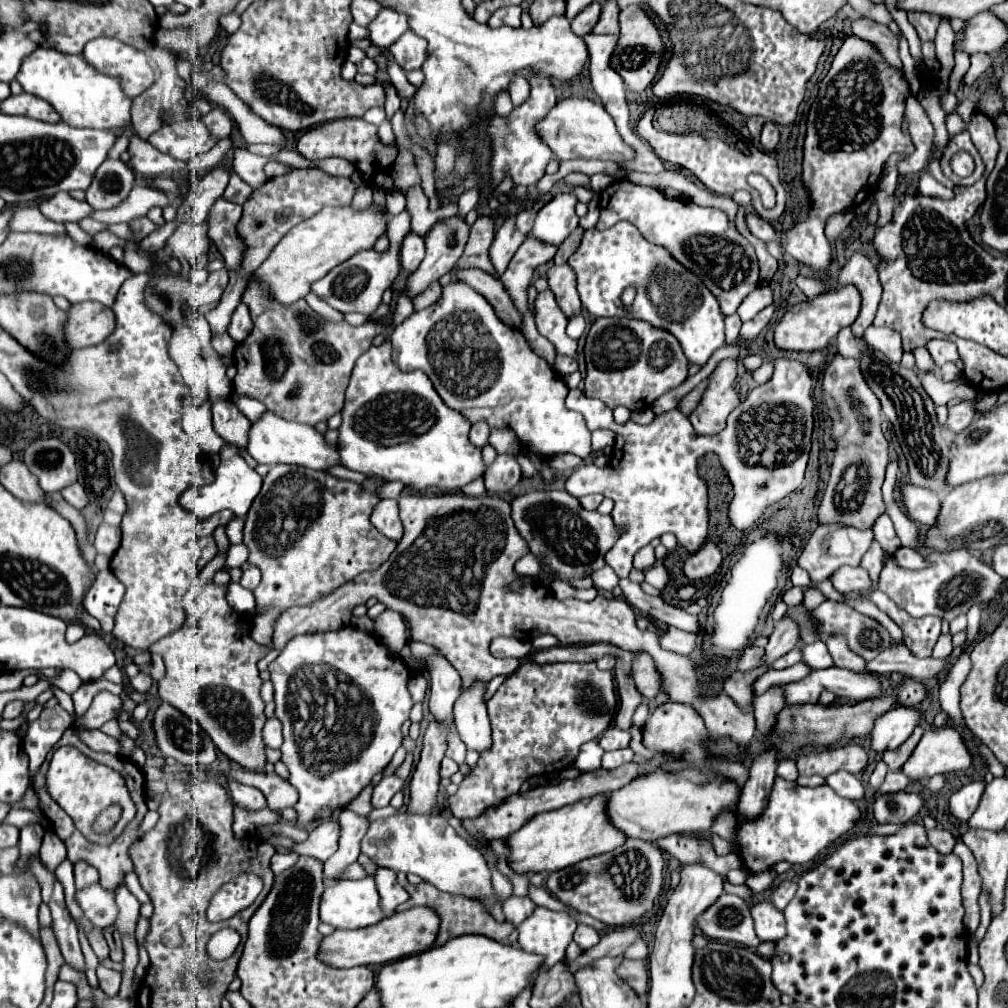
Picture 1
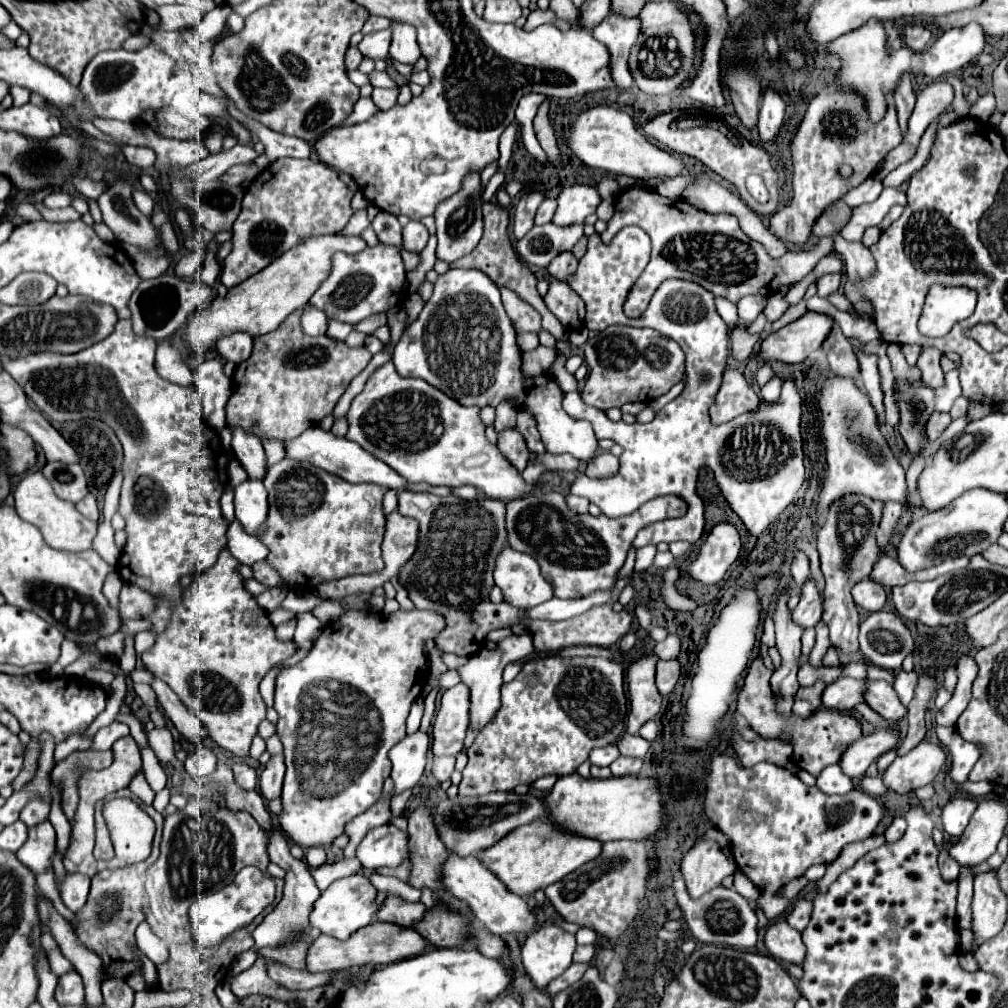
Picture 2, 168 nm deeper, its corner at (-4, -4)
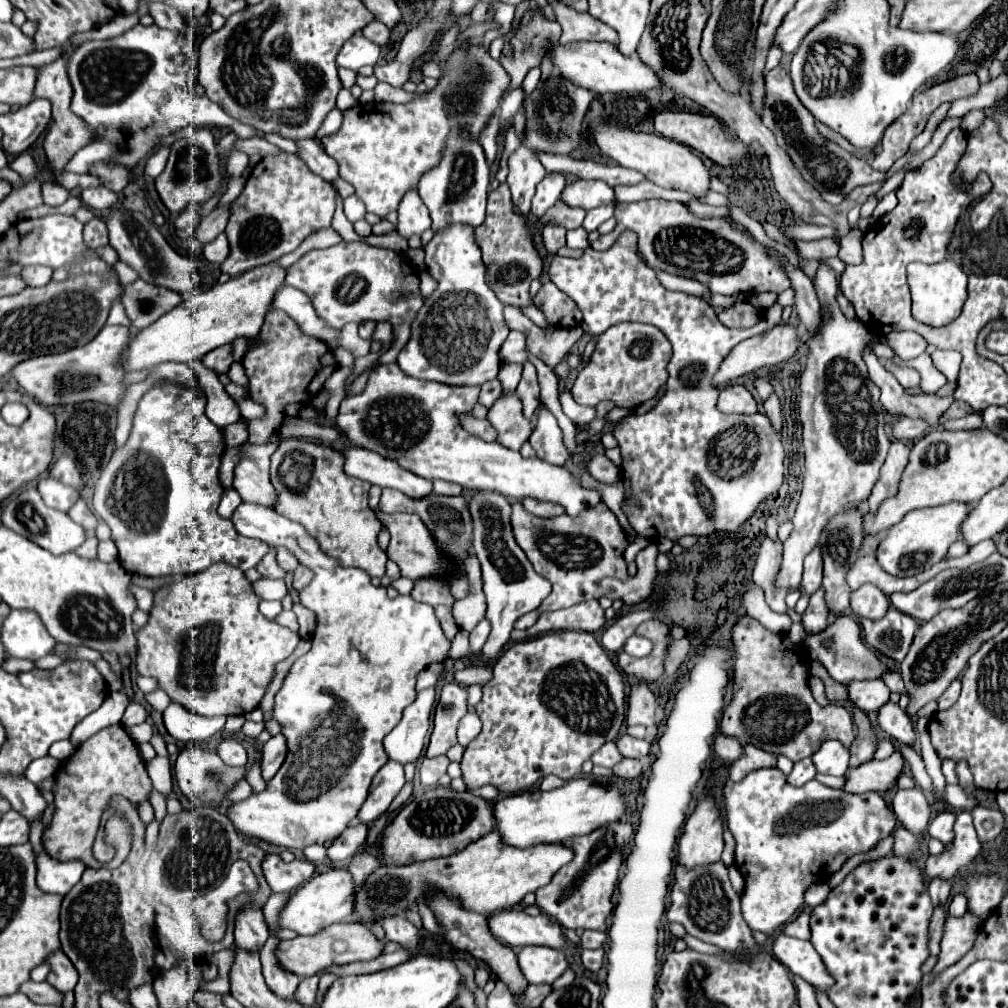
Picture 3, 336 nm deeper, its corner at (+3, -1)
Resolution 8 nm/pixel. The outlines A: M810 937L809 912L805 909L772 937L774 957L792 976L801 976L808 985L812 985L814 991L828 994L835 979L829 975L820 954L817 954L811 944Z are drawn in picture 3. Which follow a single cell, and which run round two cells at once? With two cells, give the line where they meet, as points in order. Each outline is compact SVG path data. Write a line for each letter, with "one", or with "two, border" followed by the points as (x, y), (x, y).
A: two, border (781, 930), (792, 937), (809, 941)

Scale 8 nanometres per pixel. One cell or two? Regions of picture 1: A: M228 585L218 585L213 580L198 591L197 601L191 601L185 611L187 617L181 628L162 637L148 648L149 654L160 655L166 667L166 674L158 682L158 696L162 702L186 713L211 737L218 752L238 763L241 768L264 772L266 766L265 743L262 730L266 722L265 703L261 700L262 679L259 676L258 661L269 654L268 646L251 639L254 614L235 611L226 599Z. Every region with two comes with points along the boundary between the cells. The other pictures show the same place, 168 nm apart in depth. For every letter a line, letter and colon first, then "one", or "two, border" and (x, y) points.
A: one

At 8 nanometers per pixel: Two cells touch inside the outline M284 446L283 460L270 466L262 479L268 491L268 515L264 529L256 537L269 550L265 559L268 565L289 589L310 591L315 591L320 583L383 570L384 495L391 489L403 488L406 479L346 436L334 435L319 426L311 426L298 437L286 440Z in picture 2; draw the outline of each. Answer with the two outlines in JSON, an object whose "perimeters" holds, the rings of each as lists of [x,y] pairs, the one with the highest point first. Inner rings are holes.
{"perimeters":[[[[311,426],[298,437],[286,440],[284,446],[284,458],[308,462],[308,464],[339,476],[349,483],[376,483],[377,485],[384,485],[384,488],[389,488],[389,490],[400,490],[406,485],[406,479],[403,479],[403,476],[391,469],[391,466],[383,463],[379,458],[373,457],[371,453],[367,453],[357,443],[346,439],[346,436],[334,435],[331,431],[325,431],[319,426]]],[[[286,458],[266,470],[262,483],[268,491],[268,515],[264,529],[256,537],[269,550],[265,561],[280,575],[289,589],[315,591],[320,583],[384,569],[382,543],[386,513],[383,499],[387,491],[390,491],[389,488],[376,483],[349,483],[308,462]]]]}

